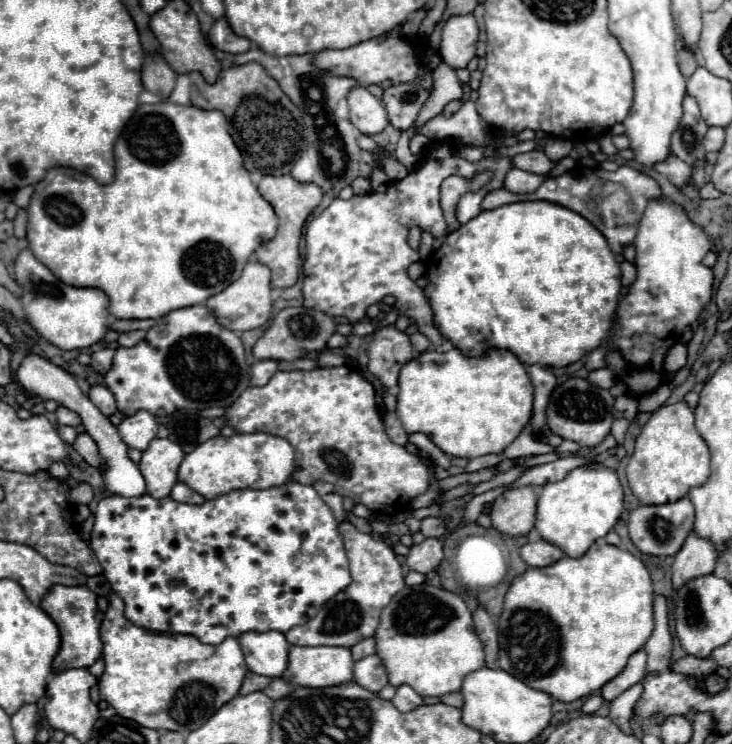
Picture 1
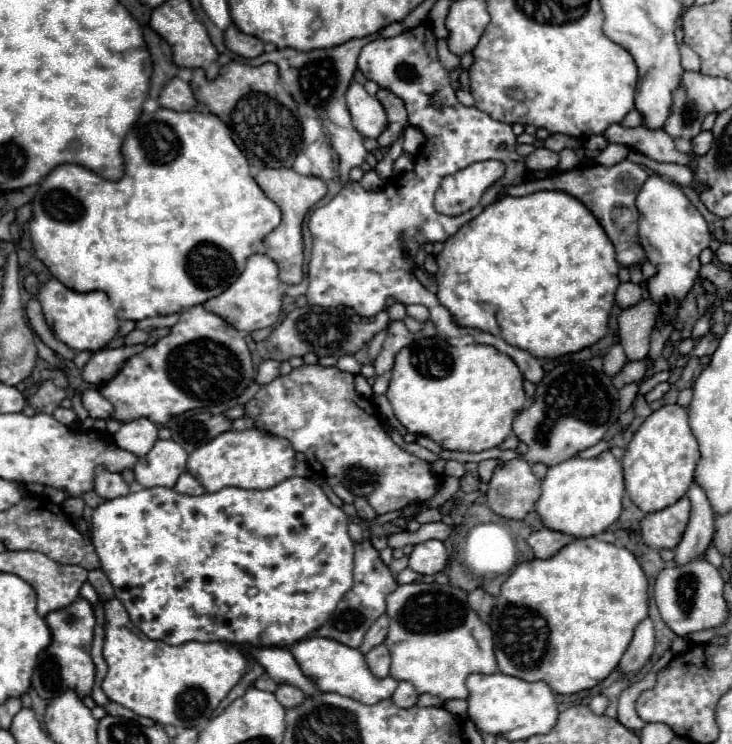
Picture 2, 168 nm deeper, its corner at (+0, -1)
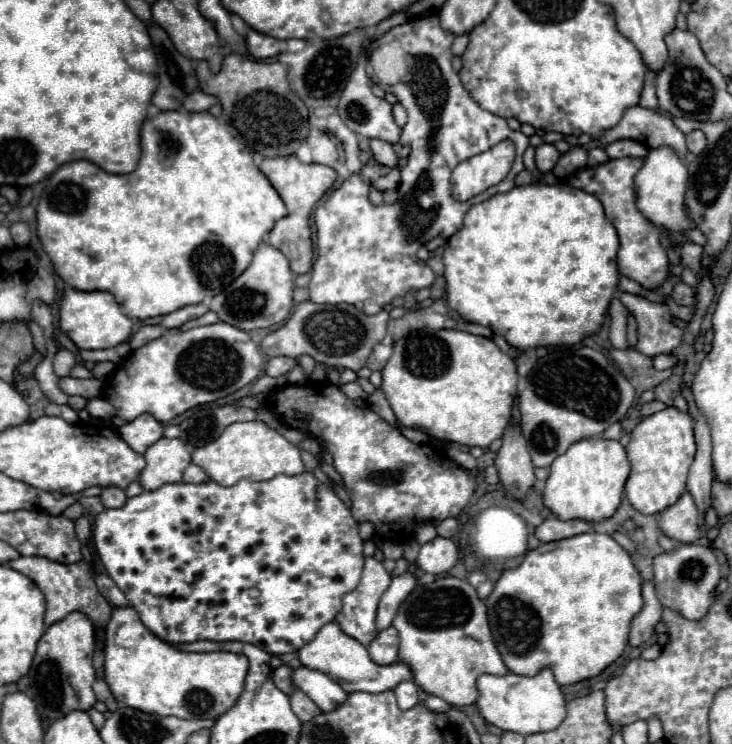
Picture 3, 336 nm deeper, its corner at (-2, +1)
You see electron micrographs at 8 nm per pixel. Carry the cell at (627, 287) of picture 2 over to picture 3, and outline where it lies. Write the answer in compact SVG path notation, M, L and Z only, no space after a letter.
M628 292L620 294L620 302L638 322L638 352L646 356L670 354L682 342L682 330L670 322L666 304L656 304Z

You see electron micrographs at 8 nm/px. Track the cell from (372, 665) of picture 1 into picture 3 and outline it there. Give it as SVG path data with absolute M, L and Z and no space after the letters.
M392 626L382 630L368 646L368 654L376 664L394 664L398 660L398 632Z

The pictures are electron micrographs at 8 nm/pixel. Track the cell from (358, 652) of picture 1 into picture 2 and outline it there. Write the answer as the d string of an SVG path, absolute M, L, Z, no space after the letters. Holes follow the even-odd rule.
M404 584L398 586L388 598L386 614L378 616L378 620L370 626L360 646L360 652L366 654L374 646L382 644L386 634L386 646L392 654L390 676L396 680L408 680L414 684L418 694L432 694L442 700L468 698L466 678L474 672L478 674L494 674L498 672L494 658L492 632L486 622L468 606L466 592L462 588L454 588L450 584ZM412 616L416 630L412 626ZM390 622L390 632L388 632Z

